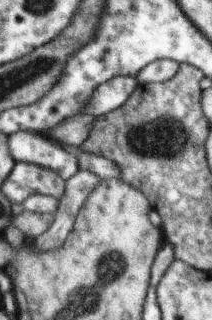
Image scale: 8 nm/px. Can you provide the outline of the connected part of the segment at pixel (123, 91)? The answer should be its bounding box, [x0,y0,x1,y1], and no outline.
[81,76,138,117]

